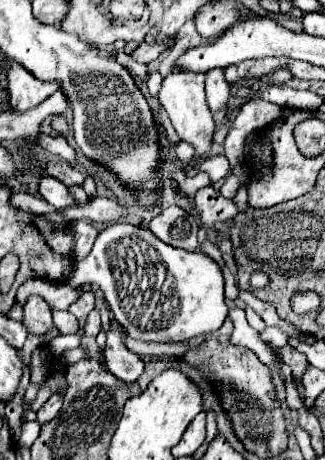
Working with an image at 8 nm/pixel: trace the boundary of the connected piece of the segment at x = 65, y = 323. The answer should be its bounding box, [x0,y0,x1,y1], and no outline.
[52,311,80,335]

